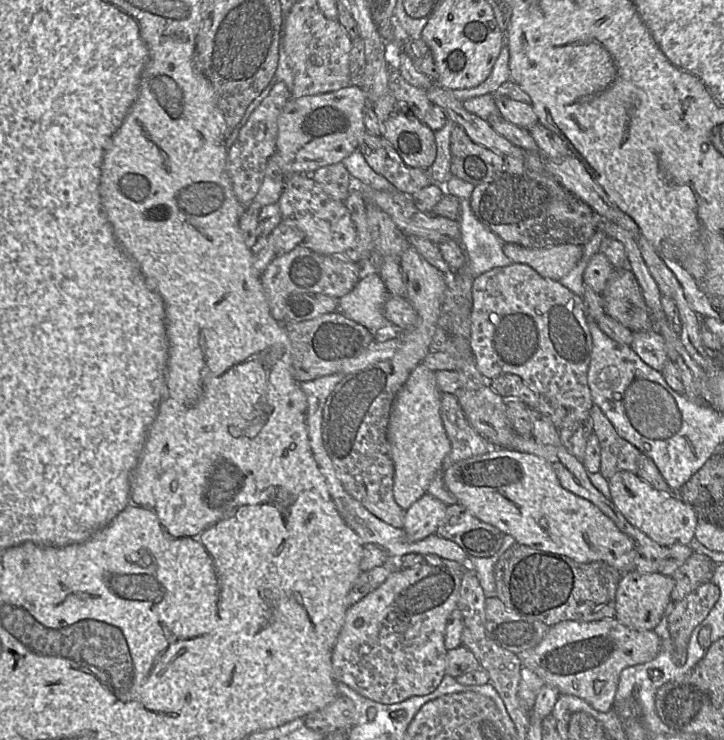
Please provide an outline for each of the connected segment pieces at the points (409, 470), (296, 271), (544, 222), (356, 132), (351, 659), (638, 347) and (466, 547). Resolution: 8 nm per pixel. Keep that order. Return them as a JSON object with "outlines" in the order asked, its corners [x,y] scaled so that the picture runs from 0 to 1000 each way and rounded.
{"outlines":[[[[581,489],[543,542],[535,580],[539,618],[544,627],[543,669],[546,678],[559,691],[590,666],[594,651],[623,608],[608,561],[609,532],[601,504]]],[[[420,330],[390,345],[381,345],[360,369],[360,382],[367,397],[373,423],[388,439],[395,434],[394,411],[403,397],[448,397],[470,404],[482,397],[497,377],[497,357],[472,353],[460,345],[441,343]]],[[[733,230],[718,236],[692,234],[677,246],[657,250],[648,270],[660,297],[696,328],[727,335],[773,330],[807,332],[826,309],[819,282],[754,234]]],[[[485,114],[459,124],[401,132],[384,158],[381,214],[390,231],[431,235],[489,205],[506,178],[501,153],[507,135],[500,119]]],[[[624,757],[608,765],[586,761],[570,768],[552,768],[543,772],[528,791],[483,819],[459,881],[463,919],[528,951],[546,951],[601,934],[616,912],[616,845],[622,830],[631,822],[642,772],[638,761]]],[[[905,445],[876,450],[872,472],[898,496],[914,501],[924,486],[917,455]]],[[[634,680],[617,684],[617,697],[604,715],[602,723],[634,736],[646,753],[675,753],[682,750],[691,743],[696,727],[693,718],[656,699]]]]}

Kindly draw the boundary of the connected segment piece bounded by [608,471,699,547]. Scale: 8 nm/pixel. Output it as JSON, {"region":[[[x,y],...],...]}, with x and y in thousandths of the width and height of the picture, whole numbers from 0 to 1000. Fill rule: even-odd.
{"region":[[[852,636],[840,647],[841,674],[865,703],[910,736],[927,739],[932,735],[952,736],[965,704],[960,691],[936,674],[931,665],[916,666],[902,659],[878,639]]]}

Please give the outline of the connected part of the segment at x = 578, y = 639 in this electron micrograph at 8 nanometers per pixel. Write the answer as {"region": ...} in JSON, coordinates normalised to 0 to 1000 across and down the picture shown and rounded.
{"region":[[[837,835],[815,841],[772,841],[761,846],[740,873],[718,886],[722,900],[773,938],[797,941],[822,958],[840,962],[847,957],[859,905],[901,892],[912,877],[913,865],[902,851],[876,851],[849,835]]]}

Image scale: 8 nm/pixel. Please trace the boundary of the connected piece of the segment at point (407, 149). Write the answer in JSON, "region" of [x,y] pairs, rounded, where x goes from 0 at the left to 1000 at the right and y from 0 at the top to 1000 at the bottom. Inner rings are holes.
{"region":[[[540,124],[515,138],[515,146],[529,169],[529,185],[544,199],[558,220],[572,227],[594,228],[604,208],[601,177],[562,151],[561,145],[552,142]]]}

